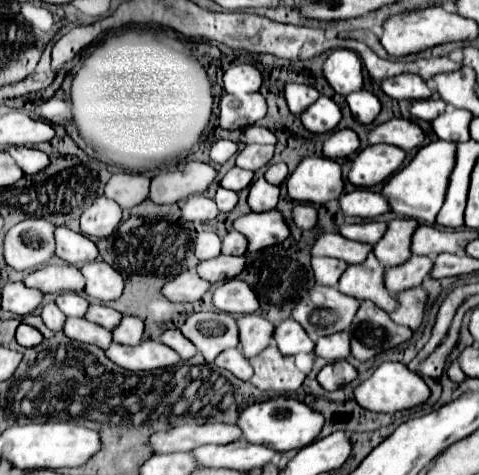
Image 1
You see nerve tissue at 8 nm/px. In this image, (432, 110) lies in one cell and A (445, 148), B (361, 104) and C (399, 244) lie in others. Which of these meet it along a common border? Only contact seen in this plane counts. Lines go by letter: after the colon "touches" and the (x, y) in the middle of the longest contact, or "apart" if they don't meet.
A: apart
B: apart
C: apart

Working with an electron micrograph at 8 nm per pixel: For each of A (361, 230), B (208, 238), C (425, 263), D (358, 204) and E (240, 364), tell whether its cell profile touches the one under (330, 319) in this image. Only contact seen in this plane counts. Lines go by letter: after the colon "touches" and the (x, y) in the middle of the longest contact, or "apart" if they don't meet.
A: apart
B: apart
C: apart
D: apart
E: apart

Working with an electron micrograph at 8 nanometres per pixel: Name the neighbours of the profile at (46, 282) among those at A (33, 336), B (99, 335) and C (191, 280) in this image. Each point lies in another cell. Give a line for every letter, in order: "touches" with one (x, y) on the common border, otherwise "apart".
A: apart
B: apart
C: apart

